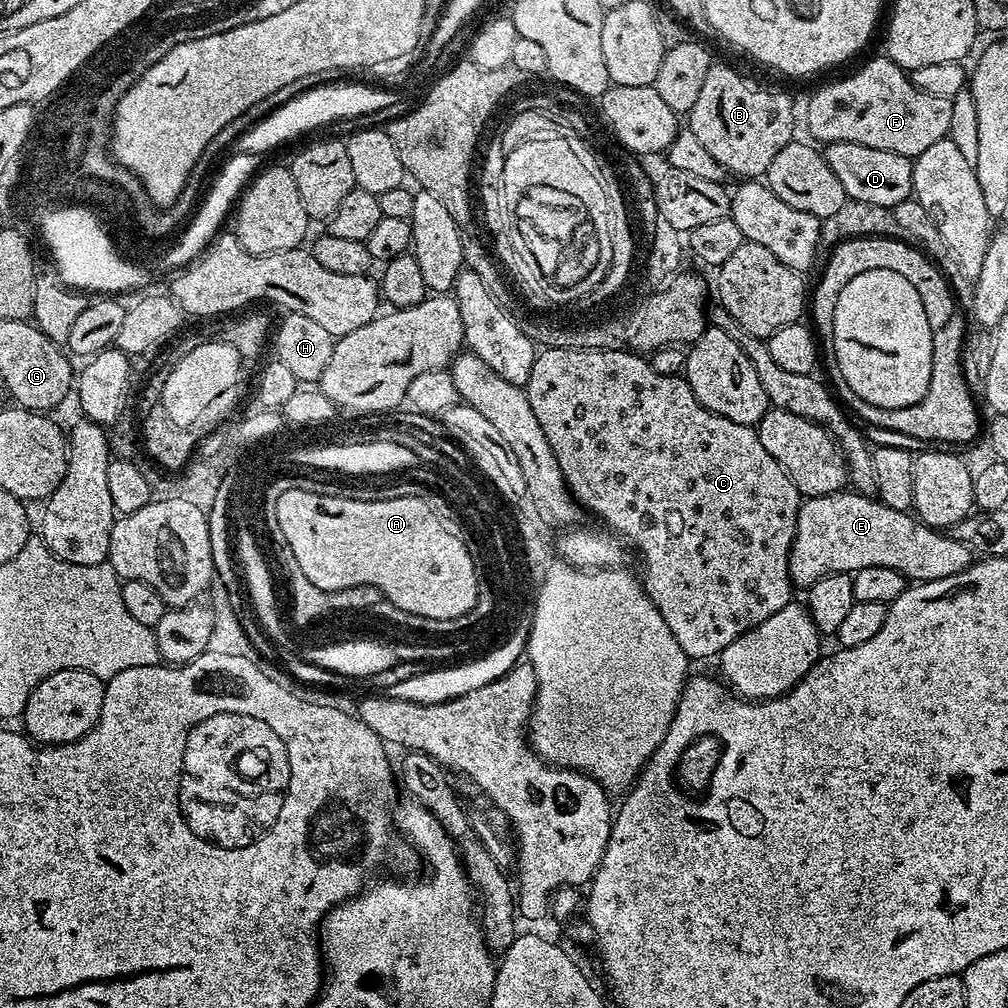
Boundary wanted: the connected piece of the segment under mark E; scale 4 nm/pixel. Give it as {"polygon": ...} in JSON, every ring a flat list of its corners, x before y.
{"polygon":[[841,490,825,496,810,496,801,503,796,515,796,536,792,540,792,549,788,555,788,572,792,576,793,585,811,586,829,572,851,574,866,566,890,566,897,568,909,581,923,582,950,578,954,569,957,572,966,570,974,563,972,551,968,544,943,531,929,528,915,515,890,510,890,506,880,503,879,499,871,495,855,490]]}

